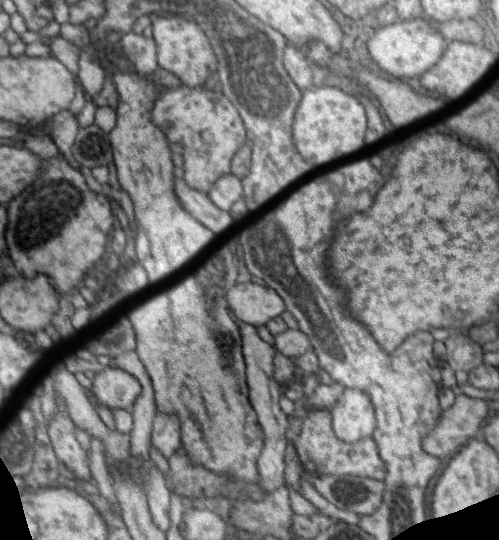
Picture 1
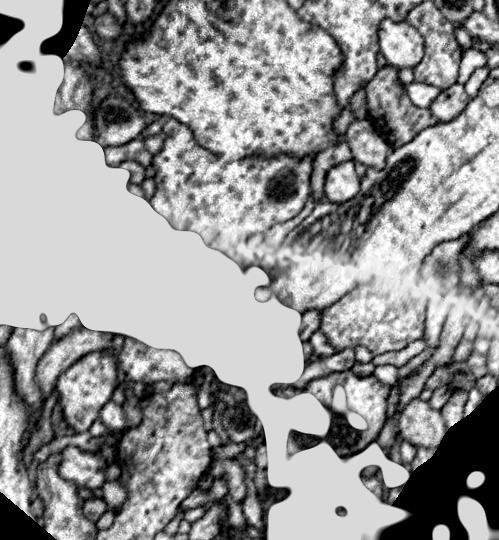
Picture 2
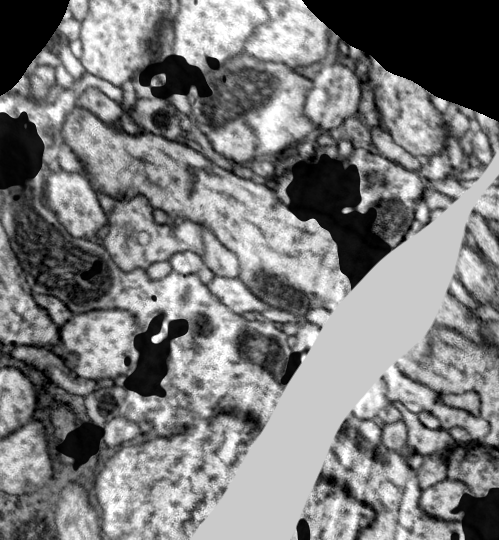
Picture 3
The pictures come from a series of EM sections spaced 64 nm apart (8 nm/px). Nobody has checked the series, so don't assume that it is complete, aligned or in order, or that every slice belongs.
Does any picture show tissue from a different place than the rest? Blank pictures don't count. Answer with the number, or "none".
none

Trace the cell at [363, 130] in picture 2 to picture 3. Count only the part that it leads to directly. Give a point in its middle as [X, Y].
[393, 433]

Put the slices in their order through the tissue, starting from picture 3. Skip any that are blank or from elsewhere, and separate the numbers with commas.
3, 1, 2

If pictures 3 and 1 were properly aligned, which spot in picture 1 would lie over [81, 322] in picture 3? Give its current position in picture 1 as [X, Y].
[307, 102]

